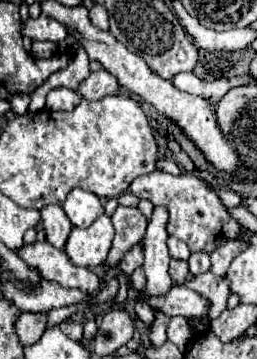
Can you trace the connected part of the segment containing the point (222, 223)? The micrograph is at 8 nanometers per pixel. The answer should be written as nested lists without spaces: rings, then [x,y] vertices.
[[[150,172],[144,176],[138,176],[130,184],[130,192],[138,198],[150,200],[156,204],[166,204],[170,210],[170,222],[168,222],[168,234],[188,242],[188,248],[192,252],[212,252],[216,246],[220,246],[226,240],[238,238],[240,224],[228,216],[224,204],[218,200],[218,196],[206,186],[206,182],[192,174],[164,174],[164,172]]]

